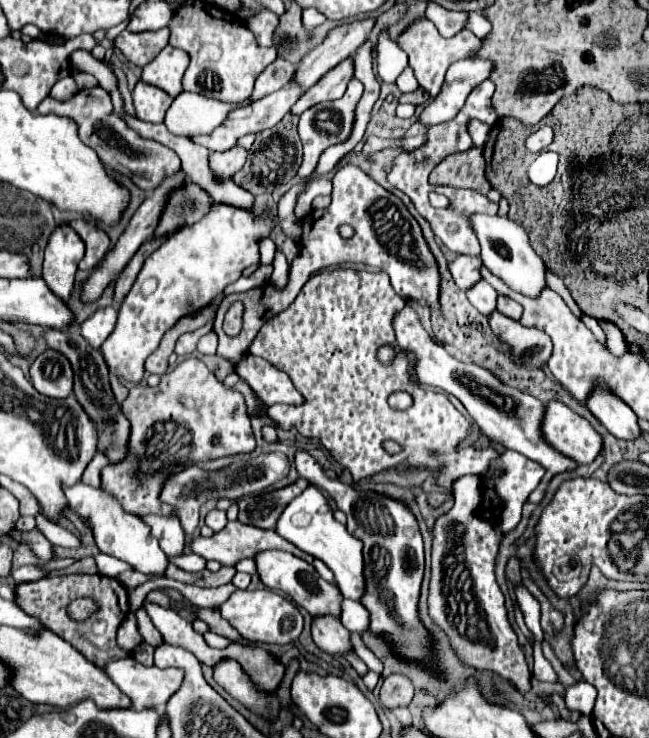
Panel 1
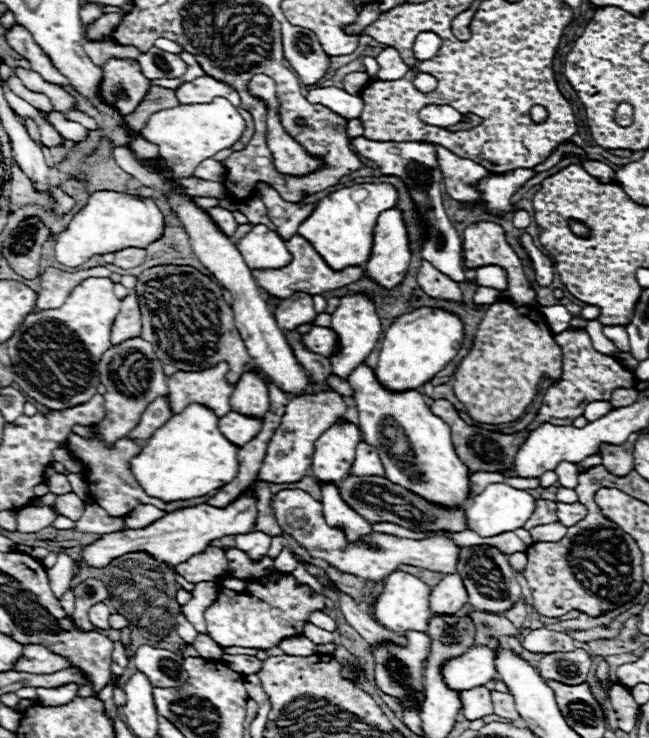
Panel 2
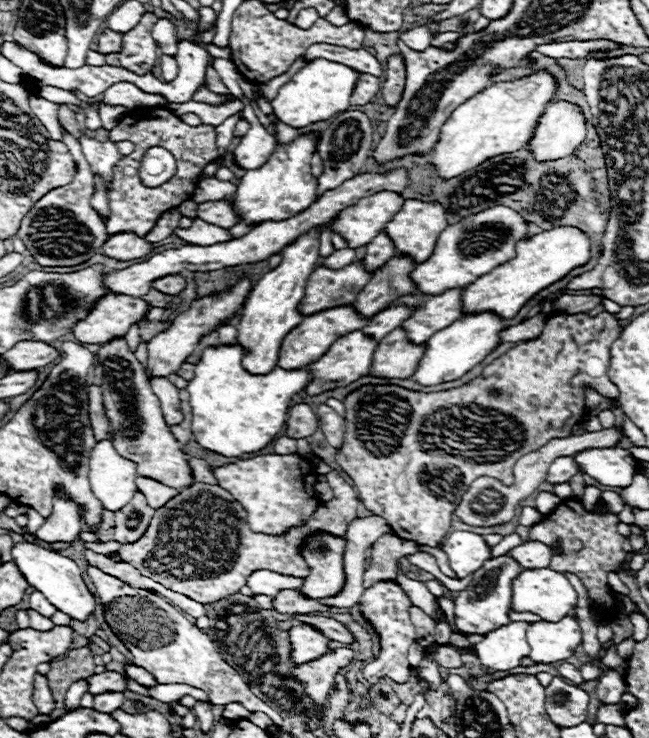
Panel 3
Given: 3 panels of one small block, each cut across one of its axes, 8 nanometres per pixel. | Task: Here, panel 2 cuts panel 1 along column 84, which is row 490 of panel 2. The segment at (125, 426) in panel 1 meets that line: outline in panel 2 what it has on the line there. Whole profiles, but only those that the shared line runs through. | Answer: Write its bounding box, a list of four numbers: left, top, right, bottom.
[338,476,466,532]

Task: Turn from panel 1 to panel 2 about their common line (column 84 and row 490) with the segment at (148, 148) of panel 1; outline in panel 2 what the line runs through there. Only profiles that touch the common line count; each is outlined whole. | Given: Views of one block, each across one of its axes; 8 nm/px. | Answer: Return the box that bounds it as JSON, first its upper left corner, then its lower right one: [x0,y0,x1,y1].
[66,432,170,518]

